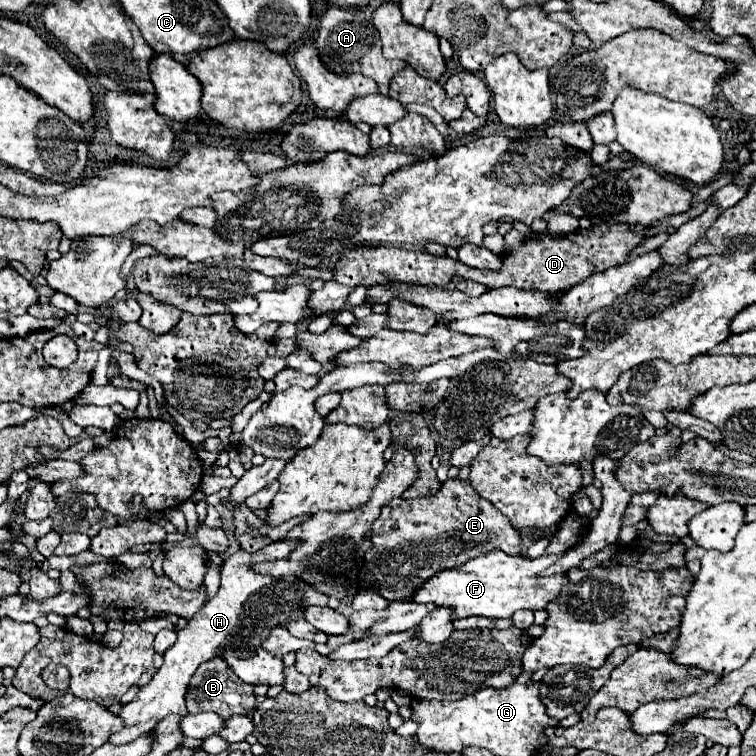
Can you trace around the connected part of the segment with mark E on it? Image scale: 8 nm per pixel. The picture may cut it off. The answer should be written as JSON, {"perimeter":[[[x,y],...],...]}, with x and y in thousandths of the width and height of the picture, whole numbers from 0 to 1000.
{"perimeter":[[[593,632],[574,656],[563,659],[521,659],[516,667],[505,672],[503,685],[492,693],[492,725],[481,735],[481,746],[476,751],[476,783],[495,780],[508,788],[513,796],[542,796],[548,783],[558,778],[563,767],[569,767],[577,757],[611,749],[619,741],[646,733],[651,728],[664,728],[672,733],[685,733],[688,714],[685,701],[659,677],[646,661],[635,659],[632,651],[624,646],[622,635]]]}

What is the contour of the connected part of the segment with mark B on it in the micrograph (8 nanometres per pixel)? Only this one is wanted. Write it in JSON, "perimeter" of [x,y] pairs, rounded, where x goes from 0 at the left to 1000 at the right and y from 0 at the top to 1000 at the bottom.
{"perimeter":[[[278,873],[262,884],[262,889],[251,899],[251,915],[246,915],[246,937],[251,944],[262,942],[286,942],[294,950],[304,950],[310,944],[331,944],[339,937],[336,905],[323,905],[299,873]]]}

